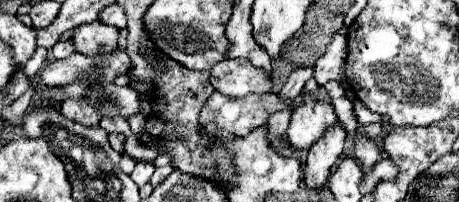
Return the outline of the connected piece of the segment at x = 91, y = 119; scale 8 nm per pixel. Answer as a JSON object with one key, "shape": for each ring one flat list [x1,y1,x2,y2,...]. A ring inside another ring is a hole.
{"shape":[[65,100,61,106,61,114,83,126,97,126,101,120,95,108,91,108,85,100]]}

